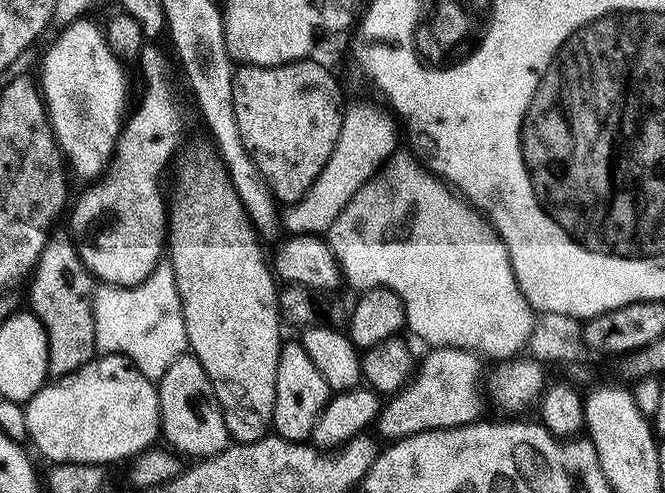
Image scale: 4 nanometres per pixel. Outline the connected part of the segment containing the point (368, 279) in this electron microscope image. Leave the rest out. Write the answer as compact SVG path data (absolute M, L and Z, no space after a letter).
M397 151L388 157L384 167L371 180L367 180L361 186L358 194L354 194L354 198L350 202L346 202L342 214L338 214L336 221L328 227L326 239L330 250L336 256L336 261L340 264L343 279L347 283L349 280L356 287L356 290L365 288L389 288L394 290L394 294L398 294L398 298L402 298L404 303L407 331L409 333L412 331L418 339L425 340L428 344L437 344L440 348L461 348L464 352L481 352L484 356L493 356L493 361L496 362L519 357L528 347L534 309L526 302L526 298L518 286L512 263L508 257L508 251L500 241L500 236L495 228L488 223L487 219L477 212L467 200L457 195L443 180L432 175L415 156L403 151Z

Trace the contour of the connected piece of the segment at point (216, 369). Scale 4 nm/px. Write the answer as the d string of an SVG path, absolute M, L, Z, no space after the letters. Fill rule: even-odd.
M211 147L192 148L184 157L179 157L180 165L176 168L176 201L171 201L170 211L166 220L166 256L172 265L172 273L178 286L178 298L182 302L182 318L186 326L186 338L191 355L202 362L202 370L206 370L207 377L211 380L215 397L218 398L220 409L223 414L223 421L229 437L237 444L253 444L264 435L269 433L274 412L274 402L277 400L277 374L280 365L280 328L282 321L280 318L280 306L278 303L278 280L270 267L270 260L264 257L264 252L260 249L262 245L261 237L252 226L252 221L248 219L244 212L242 202L234 190L234 186L228 177L228 170L221 162L219 155Z

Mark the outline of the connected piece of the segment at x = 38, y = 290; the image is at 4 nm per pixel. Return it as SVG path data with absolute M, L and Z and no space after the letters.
M64 234L64 236L53 235L46 247L42 250L39 260L36 261L36 267L31 273L30 281L32 285L28 288L28 300L30 303L30 311L38 317L42 322L42 326L46 330L46 338L48 339L48 371L53 377L59 378L61 376L69 376L71 372L76 372L83 364L88 364L97 355L98 349L96 347L96 335L94 334L94 310L92 309L92 297L94 295L94 277L88 271L80 260L80 255L76 249L76 242L72 239L71 235Z

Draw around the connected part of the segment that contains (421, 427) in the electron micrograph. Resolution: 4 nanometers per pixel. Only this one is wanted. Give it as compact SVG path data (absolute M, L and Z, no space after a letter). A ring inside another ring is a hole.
M422 368L412 379L381 407L375 421L377 433L386 440L397 440L414 433L470 424L480 417L482 398L478 368ZM383 435L383 436L382 436Z

